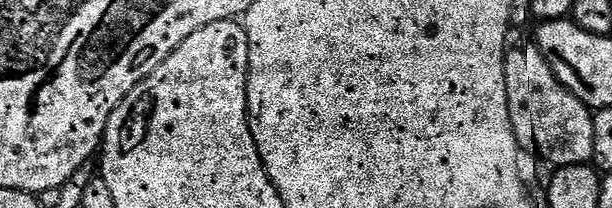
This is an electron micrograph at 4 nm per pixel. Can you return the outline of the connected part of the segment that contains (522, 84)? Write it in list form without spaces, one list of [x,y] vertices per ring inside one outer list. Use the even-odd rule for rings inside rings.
[[[529,42],[529,45],[527,45],[526,48],[523,49],[521,52],[521,65],[519,65],[518,68],[516,65],[515,68],[515,88],[516,91],[517,88],[519,91],[521,91],[521,100],[519,96],[519,104],[520,107],[521,104],[523,107],[525,107],[525,116],[527,119],[529,119],[530,130],[533,131],[534,141],[532,140],[532,143],[535,145],[535,148],[536,148],[535,143],[537,143],[538,149],[536,148],[536,151],[539,153],[540,159],[542,161],[550,160],[550,162],[553,163],[553,166],[556,166],[557,168],[566,168],[567,166],[571,166],[572,164],[588,165],[590,161],[593,160],[593,151],[595,150],[595,126],[593,125],[594,113],[579,98],[575,98],[575,94],[571,94],[569,91],[567,91],[567,89],[565,89],[564,86],[562,86],[561,83],[559,82],[559,78],[555,78],[555,74],[551,70],[551,66],[547,66],[547,62],[543,58],[543,54],[537,48],[536,43]]]

